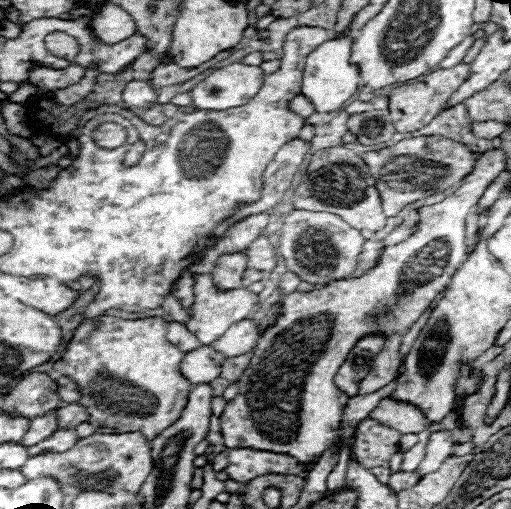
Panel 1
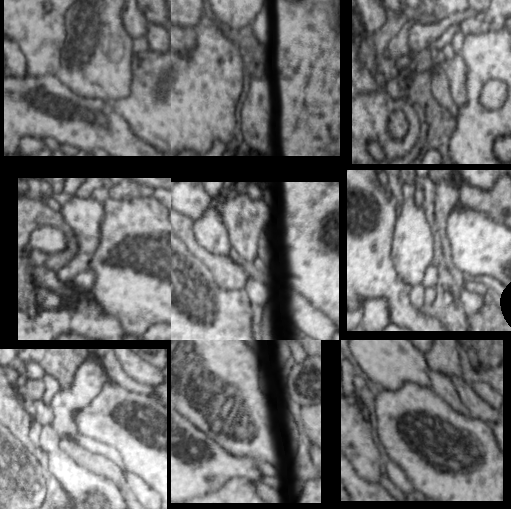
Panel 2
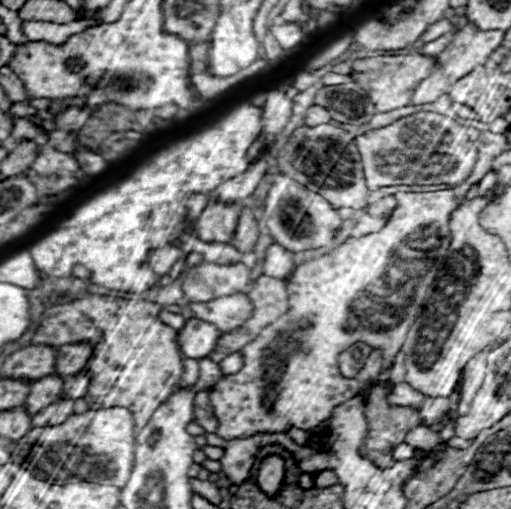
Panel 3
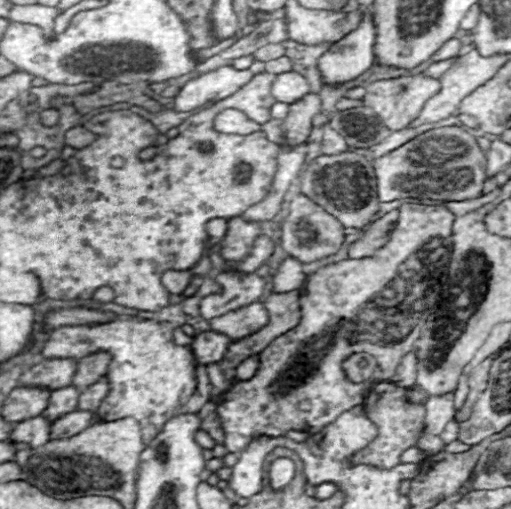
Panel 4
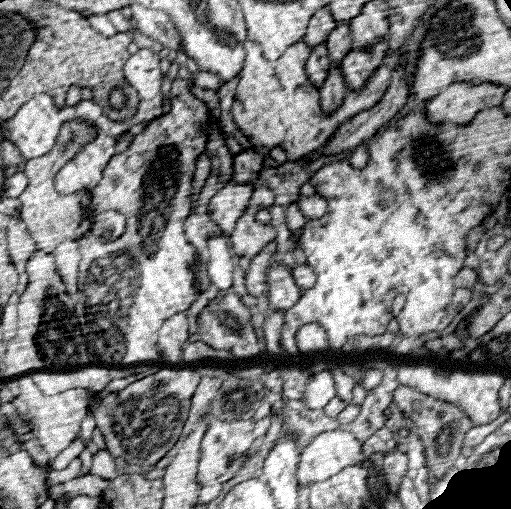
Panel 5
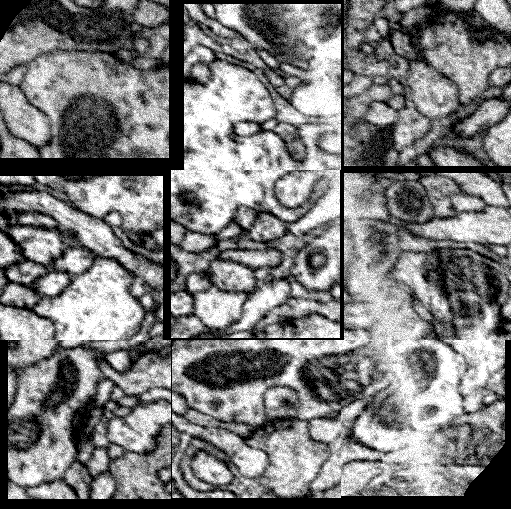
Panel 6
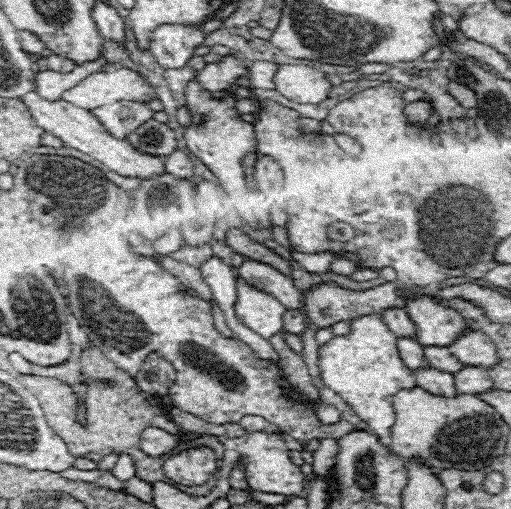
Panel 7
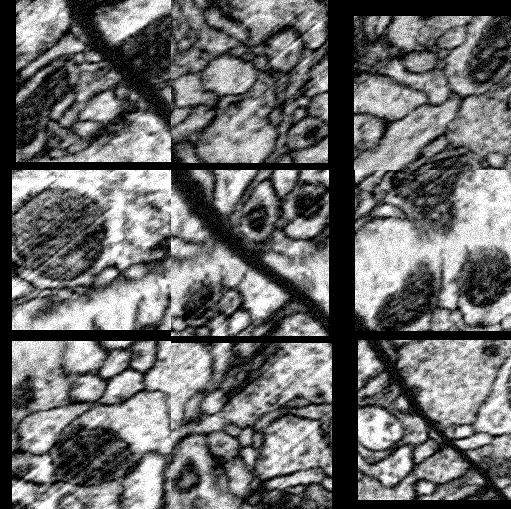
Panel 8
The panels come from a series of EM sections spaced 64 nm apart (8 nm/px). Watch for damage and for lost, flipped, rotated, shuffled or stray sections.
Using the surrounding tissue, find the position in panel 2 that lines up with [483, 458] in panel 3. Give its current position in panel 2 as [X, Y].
[16, 454]

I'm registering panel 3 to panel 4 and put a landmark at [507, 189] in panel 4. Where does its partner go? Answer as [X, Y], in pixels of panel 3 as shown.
[501, 180]

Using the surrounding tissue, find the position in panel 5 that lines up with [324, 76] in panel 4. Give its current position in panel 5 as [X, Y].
[293, 421]

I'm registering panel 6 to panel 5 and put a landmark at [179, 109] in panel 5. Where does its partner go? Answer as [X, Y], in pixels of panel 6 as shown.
[154, 381]

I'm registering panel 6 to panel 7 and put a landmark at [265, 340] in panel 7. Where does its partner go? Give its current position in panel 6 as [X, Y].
[202, 328]

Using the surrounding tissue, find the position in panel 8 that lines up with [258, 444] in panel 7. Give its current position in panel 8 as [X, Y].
[290, 426]

